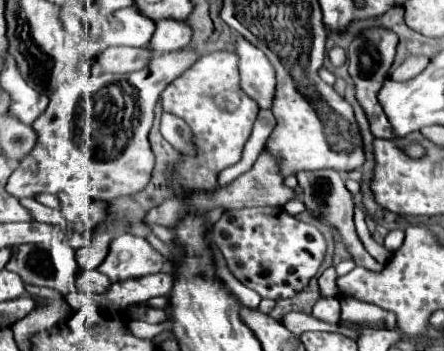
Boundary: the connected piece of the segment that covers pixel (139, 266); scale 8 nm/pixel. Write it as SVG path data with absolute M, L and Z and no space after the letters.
M120 234L110 244L110 254L98 266L98 272L106 274L112 282L124 282L128 278L140 278L160 272L164 258L144 238L132 234Z

